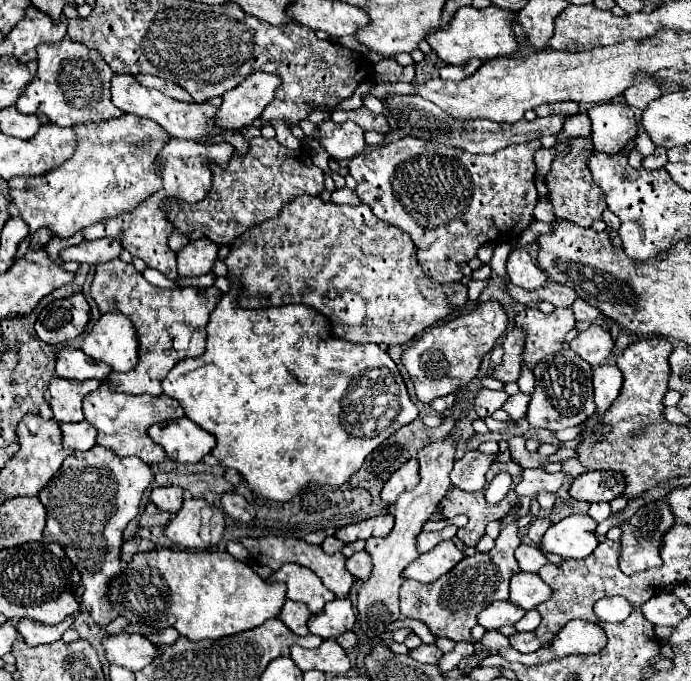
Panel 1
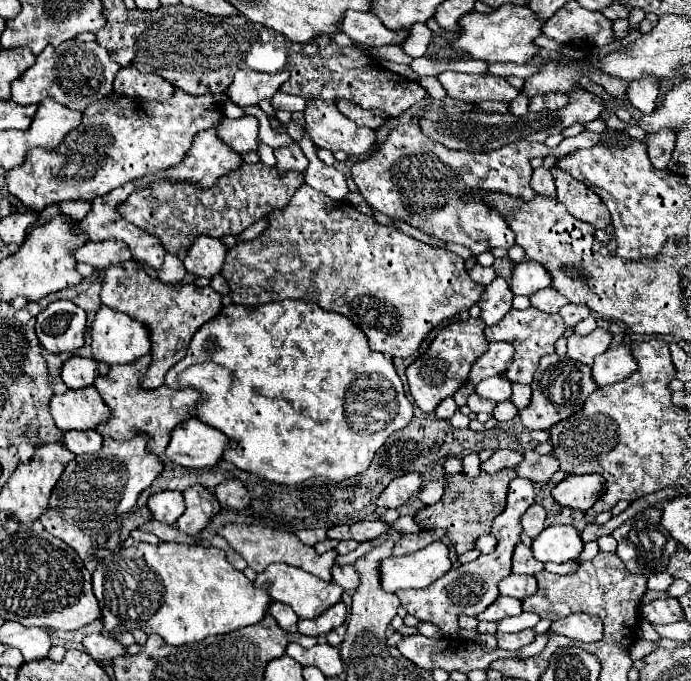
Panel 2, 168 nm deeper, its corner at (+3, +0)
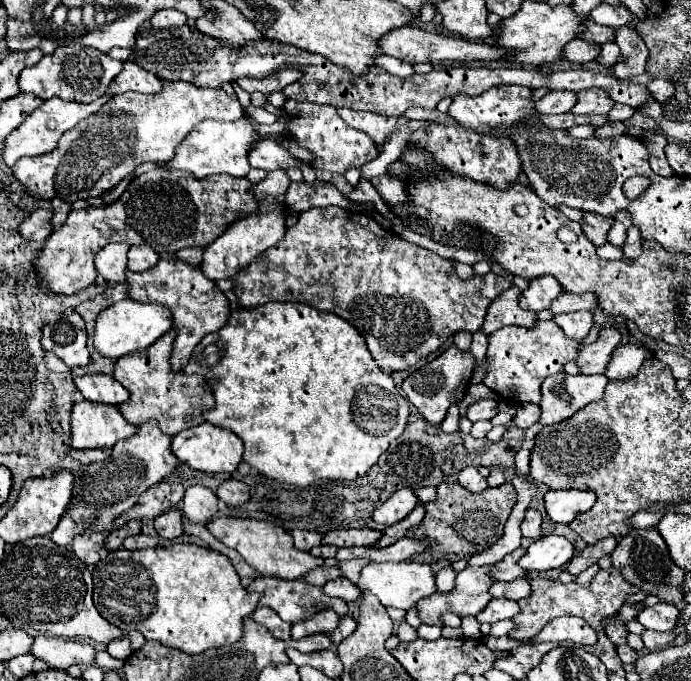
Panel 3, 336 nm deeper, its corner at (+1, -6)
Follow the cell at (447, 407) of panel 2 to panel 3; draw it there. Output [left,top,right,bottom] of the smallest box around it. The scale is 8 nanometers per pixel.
[441,405,459,433]

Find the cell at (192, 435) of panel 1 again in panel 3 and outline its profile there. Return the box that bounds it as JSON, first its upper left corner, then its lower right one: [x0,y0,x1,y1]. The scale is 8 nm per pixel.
[171,423,243,473]

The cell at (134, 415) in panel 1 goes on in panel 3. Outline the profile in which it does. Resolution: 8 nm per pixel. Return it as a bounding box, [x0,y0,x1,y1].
[113,329,211,435]

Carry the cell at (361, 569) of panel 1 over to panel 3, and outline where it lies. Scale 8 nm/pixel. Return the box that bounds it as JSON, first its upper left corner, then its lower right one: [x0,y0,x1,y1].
[323,577,361,601]

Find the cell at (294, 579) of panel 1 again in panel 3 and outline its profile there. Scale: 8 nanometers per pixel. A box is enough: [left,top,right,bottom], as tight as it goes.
[251,577,347,623]

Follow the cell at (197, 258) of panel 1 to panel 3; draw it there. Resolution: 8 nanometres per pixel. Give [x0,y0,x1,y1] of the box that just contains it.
[201,171,291,281]

